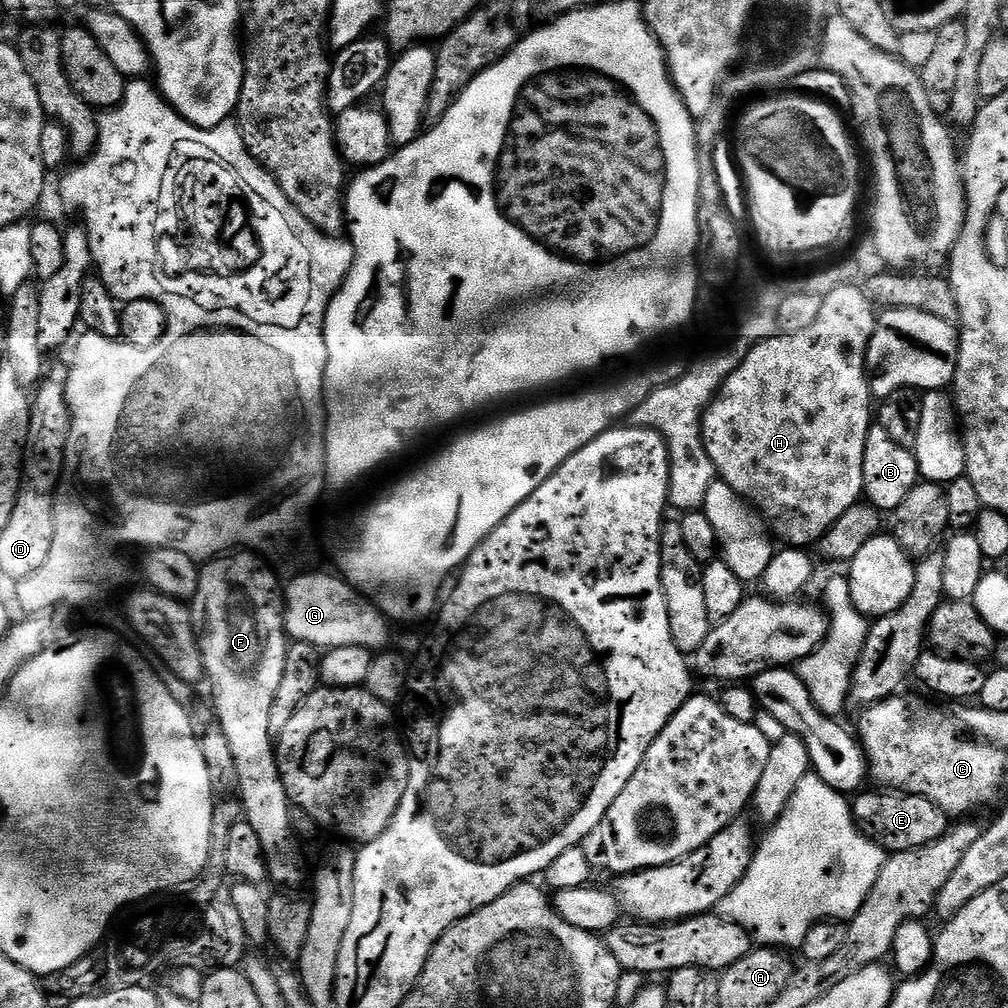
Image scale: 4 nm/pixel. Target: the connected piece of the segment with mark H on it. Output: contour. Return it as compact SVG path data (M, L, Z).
M852 282L838 285L836 289L824 296L822 311L819 312L817 320L808 329L798 330L798 334L780 332L769 336L766 340L755 341L748 351L743 353L740 364L732 371L730 378L726 378L726 382L704 412L702 425L704 445L706 454L710 454L710 462L714 462L717 477L726 481L739 496L743 496L766 521L771 535L777 541L785 540L783 542L785 545L801 550L807 549L809 547L807 544L815 545L826 535L828 527L834 522L838 522L838 518L842 518L842 514L846 514L846 510L850 510L850 506L858 503L864 495L862 458L866 454L866 434L874 423L874 397L868 370L864 366L864 359L877 323L877 309L874 307L872 299L865 294L863 287Z

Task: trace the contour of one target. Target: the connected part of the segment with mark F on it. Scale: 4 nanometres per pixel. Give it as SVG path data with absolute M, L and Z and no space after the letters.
M220 554L217 555L215 558L209 559L212 560L209 562L208 565L203 565L203 567L200 568L200 581L198 582L198 590L195 592L195 594L192 596L192 599L190 601L190 611L192 613L192 625L194 626L194 630L196 631L196 640L200 644L200 657L202 658L202 662L204 663L204 675L206 677L207 683L212 683L212 704L214 707L216 707L216 718L214 718L215 723L220 726L221 730L223 730L226 734L226 739L228 742L230 742L230 749L231 753L234 756L234 763L235 763L235 769L238 770L238 799L240 802L240 805L244 808L244 815L243 819L248 821L248 824L250 826L254 826L254 831L257 832L258 838L262 842L262 846L264 847L264 854L265 856L271 858L268 861L268 871L270 873L271 879L274 881L277 880L278 883L280 883L280 886L284 886L287 884L284 884L287 882L287 880L300 880L304 876L304 872L302 869L300 869L300 864L296 860L291 860L290 857L295 854L296 848L294 845L292 845L292 840L294 841L294 833L292 831L291 826L291 807L290 807L290 801L288 798L288 792L286 789L284 789L284 783L280 780L280 764L278 761L276 761L276 749L274 747L274 737L270 734L270 705L274 703L274 694L276 691L278 691L278 682L282 682L282 666L286 666L286 654L288 653L288 645L290 643L289 637L286 635L284 631L284 613L282 611L282 600L281 597L278 595L278 588L276 592L276 576L274 573L271 572L268 568L263 568L262 565L259 564L258 561L255 560L257 557L252 554L244 554L248 556L232 556L236 554Z

